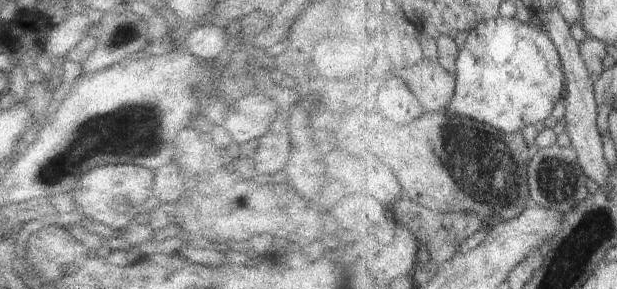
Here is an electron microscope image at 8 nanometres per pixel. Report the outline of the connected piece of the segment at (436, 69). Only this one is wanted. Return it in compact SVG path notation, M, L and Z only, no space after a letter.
M425 58L421 64L407 64L403 70L405 80L419 96L423 106L431 112L439 112L449 106L455 96L458 80L456 73L449 72L438 58Z

